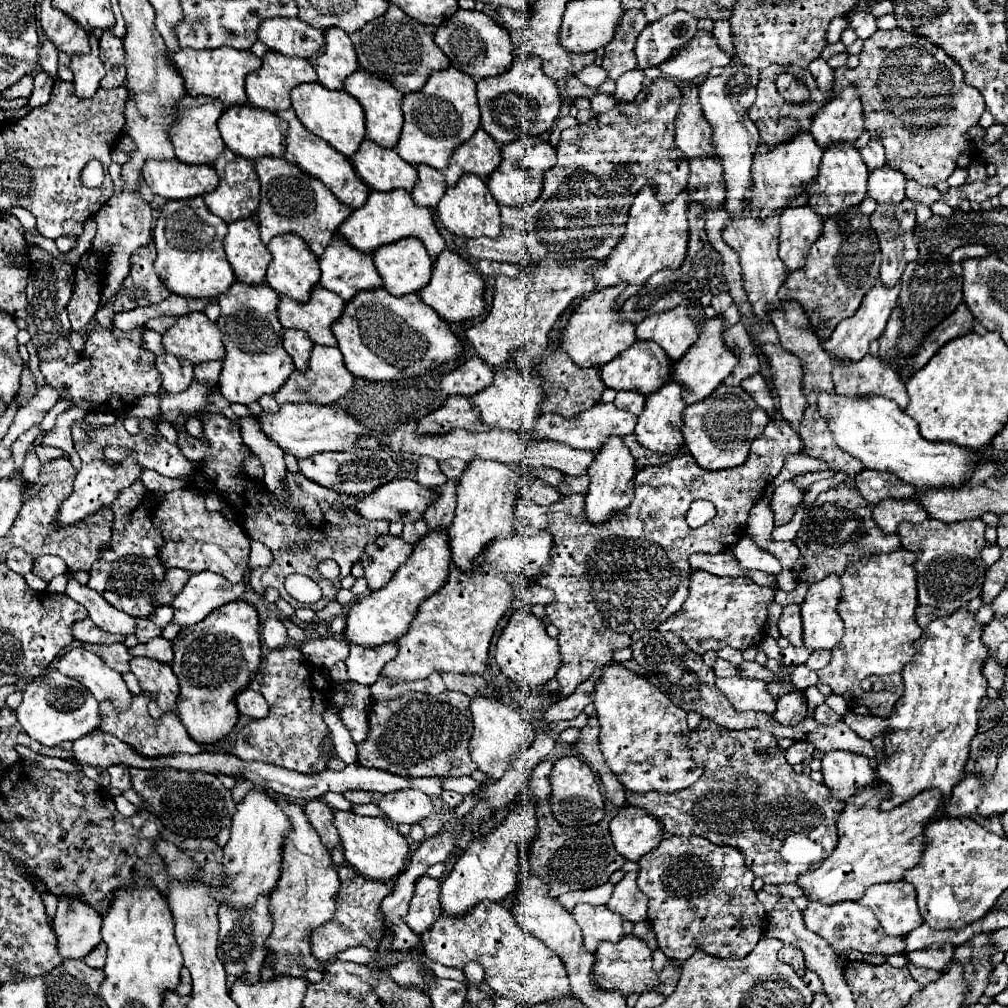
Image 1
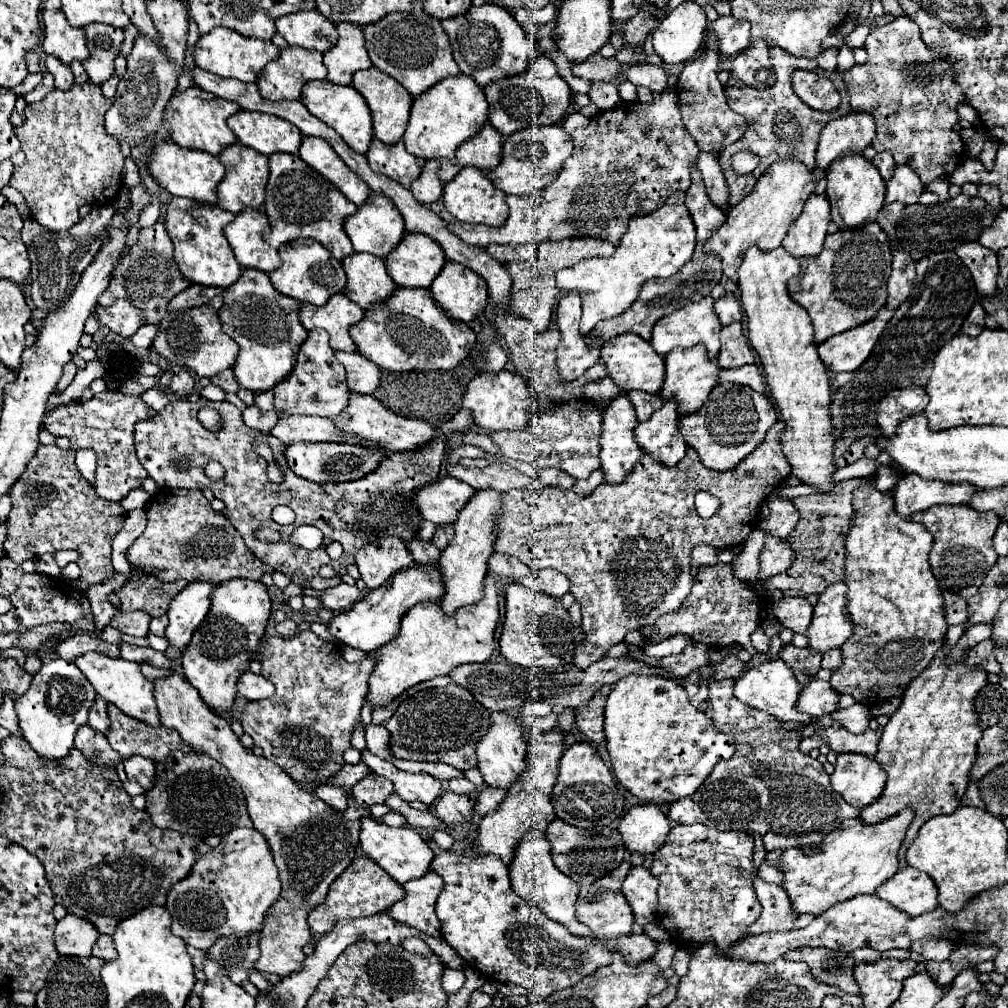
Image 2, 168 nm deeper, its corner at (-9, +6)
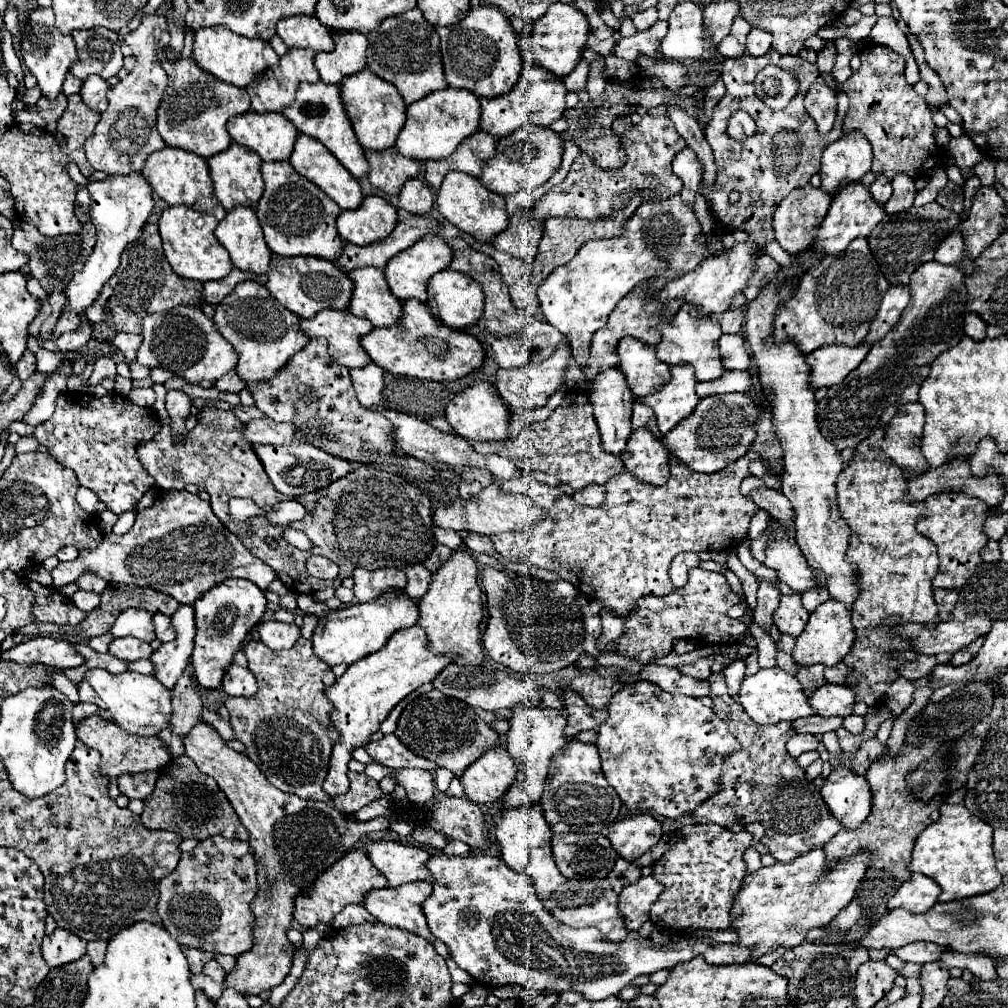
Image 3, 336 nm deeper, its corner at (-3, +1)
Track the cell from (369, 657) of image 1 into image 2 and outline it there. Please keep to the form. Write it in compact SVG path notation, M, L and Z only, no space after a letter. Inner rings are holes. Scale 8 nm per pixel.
M302 630L290 638L284 638L284 636L266 638L262 646L260 664L262 664L260 674L272 680L272 684L276 686L276 692L270 698L248 702L244 706L244 712L240 718L244 732L250 734L254 744L262 748L264 758L284 768L284 772L288 772L288 776L294 782L304 786L324 784L344 766L342 754L344 750L350 748L352 732L360 720L362 702L368 692L368 676L376 666L376 658L372 654L366 654L364 660L350 664L342 658L340 652L328 654L328 642L318 638L312 630Z

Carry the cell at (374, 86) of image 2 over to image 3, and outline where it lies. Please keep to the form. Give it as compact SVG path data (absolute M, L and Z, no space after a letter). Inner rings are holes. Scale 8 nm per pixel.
M366 67L364 71L342 79L340 93L342 93L346 113L352 121L352 127L356 131L360 145L366 149L374 149L374 151L394 147L398 133L404 127L404 119L406 119L406 103L402 101L402 95L398 93L396 87L382 81L378 75L374 75Z

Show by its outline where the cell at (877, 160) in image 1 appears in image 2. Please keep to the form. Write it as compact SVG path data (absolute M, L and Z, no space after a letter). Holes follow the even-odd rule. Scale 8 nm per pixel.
M880 152L880 154L876 154L876 158L872 160L872 164L878 168L878 172L880 172L880 176L882 176L884 180L890 180L890 178L892 178L896 164L894 164L894 158L892 158L890 152Z

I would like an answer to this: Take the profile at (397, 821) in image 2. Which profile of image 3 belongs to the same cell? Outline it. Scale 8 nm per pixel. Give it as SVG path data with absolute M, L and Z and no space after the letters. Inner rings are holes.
M206 721L196 723L190 729L190 733L186 737L182 737L182 743L186 745L186 755L198 765L198 769L202 773L214 777L218 781L220 789L230 799L230 803L232 803L234 811L238 813L242 825L250 833L248 843L254 849L258 865L266 871L266 875L272 881L270 885L260 885L258 887L258 895L256 895L256 899L252 903L254 917L256 917L254 947L248 953L242 953L236 959L236 967L226 977L226 987L232 987L232 989L240 991L242 995L246 995L246 993L258 995L258 993L262 993L266 989L274 989L276 985L280 985L284 981L284 977L290 973L292 959L294 959L294 949L292 949L286 933L292 927L292 919L294 919L292 915L294 915L294 901L296 901L296 897L302 895L302 891L306 887L310 887L318 879L320 873L324 873L328 867L332 867L336 861L340 861L340 857L350 853L364 835L378 835L378 833L388 831L388 817L376 817L372 821L346 821L344 813L340 813L332 803L306 801L306 799L300 799L294 793L280 791L278 787L270 785L270 781L266 781L266 777L254 765L254 761L250 761L250 757L230 749L228 743L218 735L218 731L210 723L206 723ZM304 809L306 809L304 817L294 817L294 815L302 813Z

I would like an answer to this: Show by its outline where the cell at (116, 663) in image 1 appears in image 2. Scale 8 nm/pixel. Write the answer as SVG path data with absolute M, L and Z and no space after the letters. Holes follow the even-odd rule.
M84 632L74 634L74 636L66 638L66 640L56 642L52 650L54 650L60 658L64 658L64 660L74 660L74 658L86 654L86 652L92 652L92 650L94 650L94 652L102 652L102 654L112 656L112 658L118 658L118 654L120 654L118 644L108 644L108 642L100 640L98 636L94 636L94 634L84 634Z

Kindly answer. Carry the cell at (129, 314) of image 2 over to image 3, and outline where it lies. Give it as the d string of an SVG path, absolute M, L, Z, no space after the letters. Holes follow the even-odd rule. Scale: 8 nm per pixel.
M66 313L66 315L62 315L60 319L58 319L58 323L56 323L56 327L52 329L54 331L54 339L58 339L62 333L72 333L72 331L78 331L82 327L82 319L78 317L78 315L74 315L74 313Z

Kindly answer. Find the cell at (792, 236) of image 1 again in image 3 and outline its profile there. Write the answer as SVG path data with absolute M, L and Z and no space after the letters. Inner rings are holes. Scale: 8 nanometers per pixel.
M812 185L794 189L794 193L790 193L790 197L786 197L774 213L774 231L776 231L776 241L780 243L780 247L786 253L794 253L794 255L806 251L814 243L814 237L820 229L820 223L830 203L832 203L832 195L826 193L824 189L816 189Z

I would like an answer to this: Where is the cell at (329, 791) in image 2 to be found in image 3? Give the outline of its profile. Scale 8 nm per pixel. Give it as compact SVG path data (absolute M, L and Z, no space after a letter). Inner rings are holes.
M412 625L408 629L398 629L388 643L368 657L352 663L338 681L326 689L328 699L334 703L332 719L334 727L342 733L342 741L334 745L328 777L324 781L324 793L332 799L338 797L338 793L346 793L350 787L348 783L348 761L352 759L354 747L364 747L370 741L370 735L378 731L380 721L388 717L388 713L412 691L416 691L420 685L430 683L438 677L438 673L454 663L454 657L450 655L436 655L428 649L428 637L426 631L420 625Z

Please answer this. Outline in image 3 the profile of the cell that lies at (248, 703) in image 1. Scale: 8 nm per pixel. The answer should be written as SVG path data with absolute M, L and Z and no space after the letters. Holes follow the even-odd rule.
M230 665L224 675L222 687L230 697L252 697L258 691L258 681L254 673L250 673L250 669Z

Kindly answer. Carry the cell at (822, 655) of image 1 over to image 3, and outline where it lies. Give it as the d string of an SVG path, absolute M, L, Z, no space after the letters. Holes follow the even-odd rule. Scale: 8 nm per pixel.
M834 665L834 669L830 669L830 667L826 667L824 669L824 679L828 681L828 683L838 683L838 685L844 685L844 681L846 681L846 675L848 675L848 667L846 665Z

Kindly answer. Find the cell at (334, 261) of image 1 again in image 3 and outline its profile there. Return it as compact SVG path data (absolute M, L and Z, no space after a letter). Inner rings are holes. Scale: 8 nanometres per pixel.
M362 267L362 269L350 271L348 277L350 277L352 283L354 283L354 291L352 291L350 307L348 307L350 313L372 321L374 327L388 327L388 325L394 325L394 323L400 319L400 315L402 315L402 301L398 301L398 299L390 293L388 283L386 283L386 279L384 279L384 273L382 273L380 269Z

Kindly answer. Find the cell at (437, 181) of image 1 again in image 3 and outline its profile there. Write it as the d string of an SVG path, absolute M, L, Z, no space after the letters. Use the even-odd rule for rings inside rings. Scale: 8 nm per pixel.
M418 177L406 181L406 185L400 191L400 207L404 207L408 213L426 215L432 209L432 203L434 195L430 187Z

